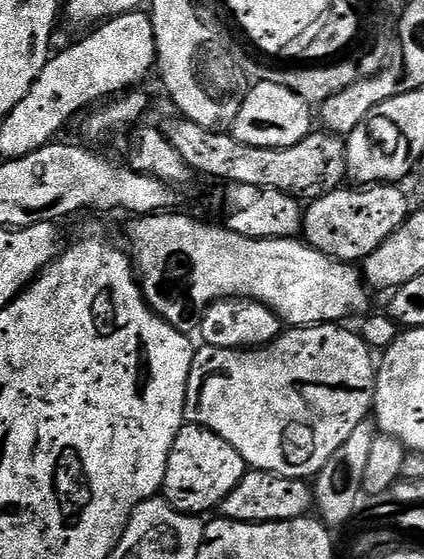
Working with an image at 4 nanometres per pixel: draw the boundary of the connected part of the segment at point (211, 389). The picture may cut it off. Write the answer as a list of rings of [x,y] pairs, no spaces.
[[[336,323],[314,324],[312,328],[293,328],[282,331],[276,340],[272,340],[264,348],[242,350],[240,348],[198,347],[193,353],[193,365],[189,371],[187,394],[185,395],[185,418],[188,423],[201,424],[207,430],[219,434],[219,438],[223,438],[223,442],[231,442],[231,446],[235,446],[235,450],[239,450],[239,454],[250,469],[305,480],[316,477],[322,466],[335,454],[335,450],[339,450],[339,446],[343,446],[343,442],[347,442],[351,430],[355,430],[355,426],[370,419],[373,410],[374,383],[374,353],[365,345],[365,341],[356,331],[348,332],[345,326],[338,326]]]

